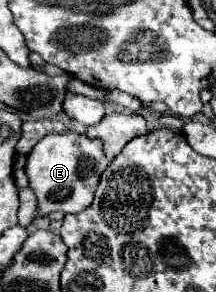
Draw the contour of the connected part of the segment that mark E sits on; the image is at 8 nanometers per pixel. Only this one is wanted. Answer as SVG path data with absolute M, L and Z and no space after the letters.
M73 131L43 137L29 153L25 165L29 185L39 201L39 215L49 215L51 211L83 211L87 205L91 205L99 177L109 163L111 161L105 157L101 139L89 139L87 135Z

